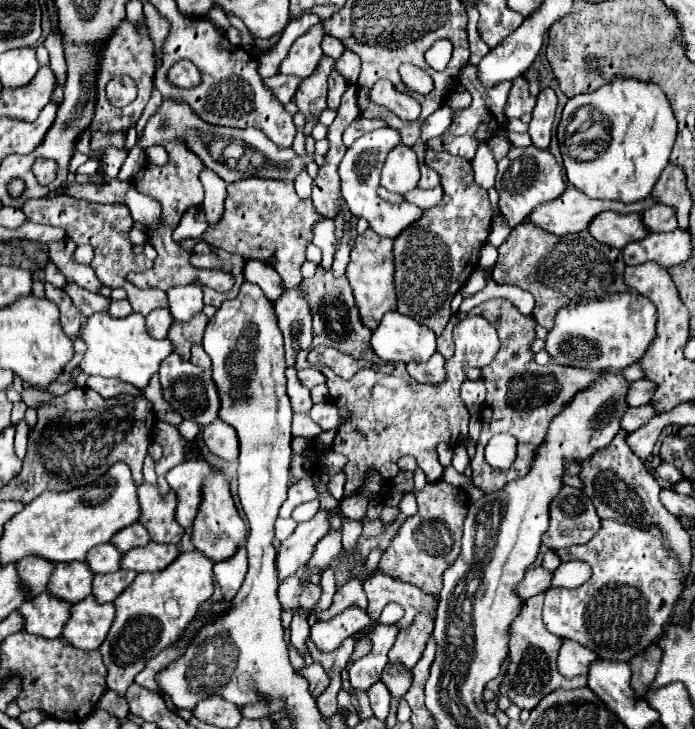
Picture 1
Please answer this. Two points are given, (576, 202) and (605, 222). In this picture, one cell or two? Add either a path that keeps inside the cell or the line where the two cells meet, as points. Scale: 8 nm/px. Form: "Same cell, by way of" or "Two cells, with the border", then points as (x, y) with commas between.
Two cells, with the border (588, 230), (593, 218), (596, 218), (600, 213), (608, 211), (623, 214), (643, 213)

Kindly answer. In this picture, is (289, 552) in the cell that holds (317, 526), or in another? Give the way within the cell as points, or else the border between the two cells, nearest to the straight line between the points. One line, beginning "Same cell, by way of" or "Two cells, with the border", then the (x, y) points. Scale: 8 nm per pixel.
Same cell, by way of (308, 529)

